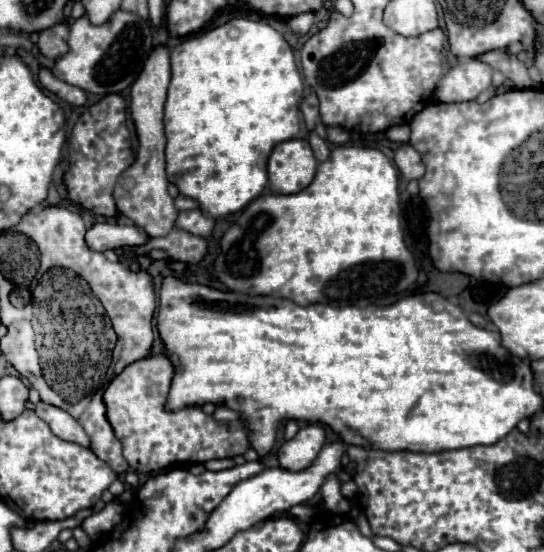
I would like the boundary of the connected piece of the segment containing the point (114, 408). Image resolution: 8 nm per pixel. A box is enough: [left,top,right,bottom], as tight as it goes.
[102,354,246,474]

